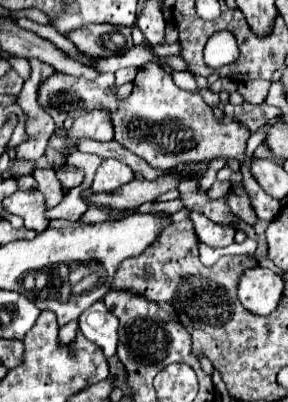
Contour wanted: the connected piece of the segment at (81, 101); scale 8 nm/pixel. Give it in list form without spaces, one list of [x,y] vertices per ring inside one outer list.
[[[55,72],[53,76],[49,76],[37,90],[37,100],[39,104],[45,108],[45,112],[49,116],[53,116],[55,120],[55,126],[61,128],[63,126],[63,120],[69,116],[69,118],[79,118],[83,112],[87,110],[93,110],[97,106],[105,106],[109,110],[115,110],[115,98],[105,94],[105,92],[116,92],[115,77],[113,73],[100,73],[97,80],[89,82],[89,80],[83,80],[83,78],[73,78],[73,76],[67,76],[67,74],[61,74],[61,72]]]

